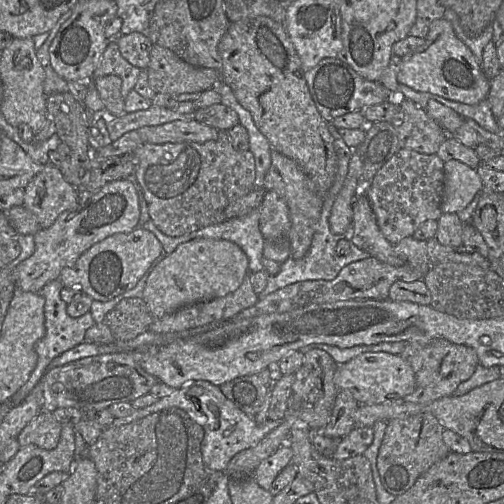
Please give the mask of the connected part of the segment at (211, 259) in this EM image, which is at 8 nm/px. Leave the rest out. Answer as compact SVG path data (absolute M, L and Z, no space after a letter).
M195 239L179 245L154 268L146 281L142 299L153 318L160 319L183 307L235 291L248 273L248 258L235 243Z

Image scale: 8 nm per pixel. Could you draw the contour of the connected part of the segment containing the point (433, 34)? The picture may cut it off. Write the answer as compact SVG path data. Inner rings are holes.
M446 19L432 21L425 41L426 43L417 48L415 53L402 58L399 71L396 75L399 86L406 86L418 92L429 92L468 105L476 105L487 98L490 80L482 72L481 66L476 61L471 50L458 39L450 21Z

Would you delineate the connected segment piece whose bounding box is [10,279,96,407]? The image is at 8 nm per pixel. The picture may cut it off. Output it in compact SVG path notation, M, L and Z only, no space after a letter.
M57 279L49 282L39 291L39 294L45 299L45 336L35 344L35 351L38 355L35 369L31 373L28 381L10 399L10 404L13 407L19 405L28 396L34 386L48 370L49 365L54 358L84 343L86 332L96 325L90 312L87 312L85 315L78 318L72 318L67 314L67 304L62 301L60 297L62 289L63 285L61 281Z

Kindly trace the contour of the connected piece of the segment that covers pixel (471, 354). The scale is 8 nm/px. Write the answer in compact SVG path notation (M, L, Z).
M435 339L427 344L406 343L400 356L415 374L415 390L405 396L402 402L418 405L429 405L433 401L451 396L460 383L472 376L478 365L474 349L445 339Z

